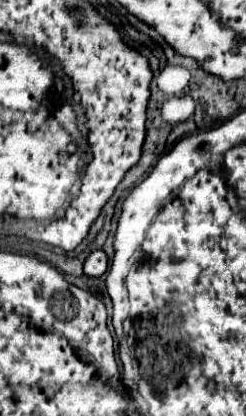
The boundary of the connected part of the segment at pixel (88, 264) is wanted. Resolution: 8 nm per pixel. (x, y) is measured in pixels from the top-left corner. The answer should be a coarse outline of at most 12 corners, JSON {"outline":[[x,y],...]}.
{"outline":[[97,249],[85,259],[85,275],[101,277],[107,255]]}

